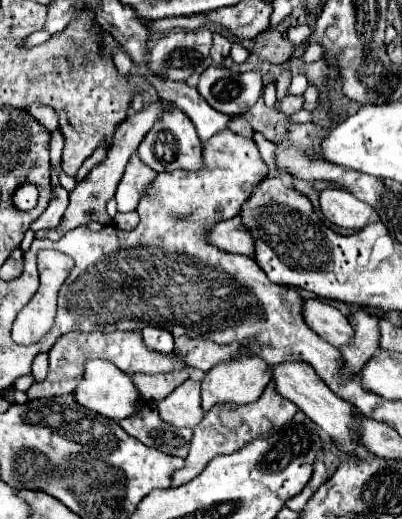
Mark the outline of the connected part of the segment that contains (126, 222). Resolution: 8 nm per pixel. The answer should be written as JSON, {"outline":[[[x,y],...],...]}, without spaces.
{"outline":[[[136,211],[127,213],[118,212],[113,218],[114,224],[122,230],[131,230],[139,223],[139,215]]]}

